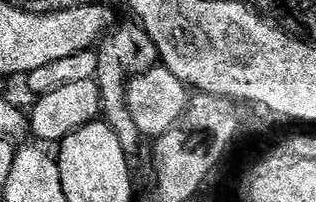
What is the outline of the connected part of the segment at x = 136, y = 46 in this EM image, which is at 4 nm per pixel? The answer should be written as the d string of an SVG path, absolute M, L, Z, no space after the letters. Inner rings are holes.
M140 25L134 27L115 26L98 44L98 73L96 82L102 98L102 115L104 122L116 133L120 145L126 150L127 156L134 157L138 151L140 136L136 129L136 121L132 121L132 113L128 113L126 92L131 82L153 67L159 66L158 50L148 37L146 30Z

